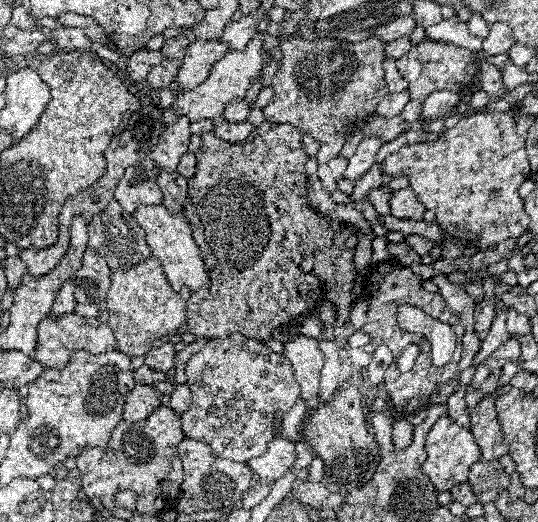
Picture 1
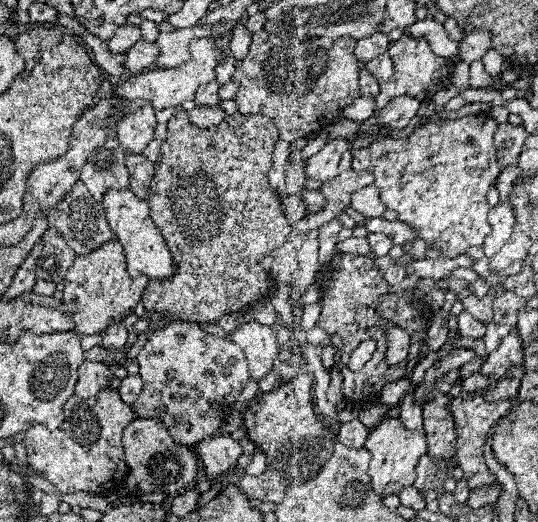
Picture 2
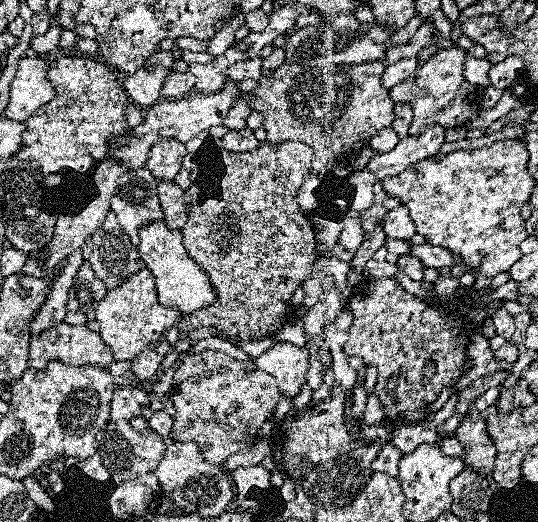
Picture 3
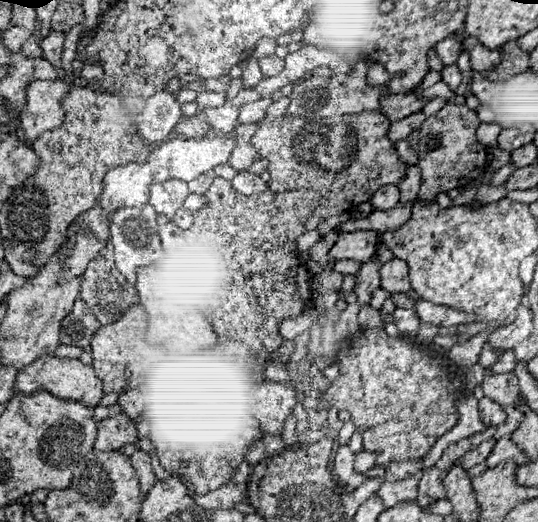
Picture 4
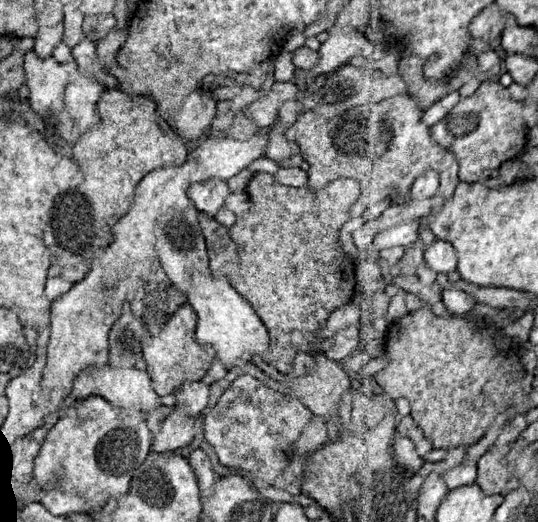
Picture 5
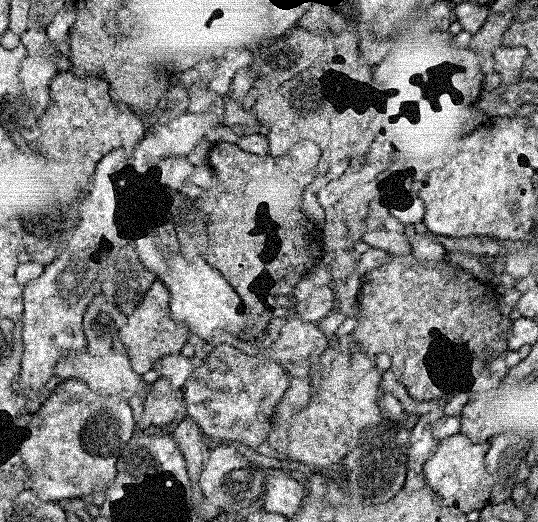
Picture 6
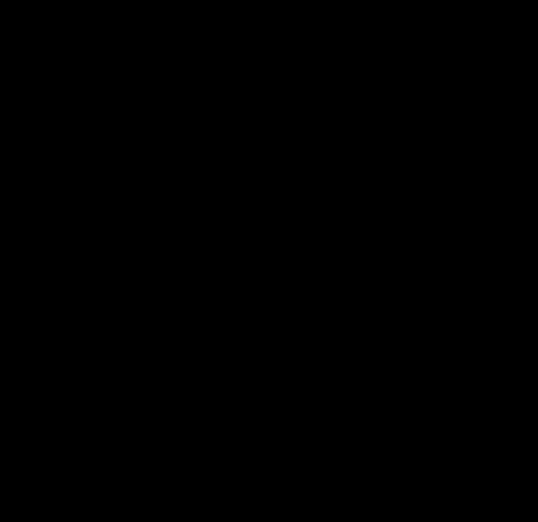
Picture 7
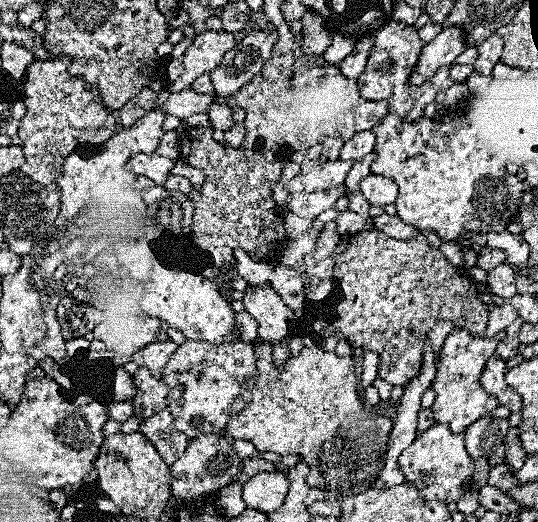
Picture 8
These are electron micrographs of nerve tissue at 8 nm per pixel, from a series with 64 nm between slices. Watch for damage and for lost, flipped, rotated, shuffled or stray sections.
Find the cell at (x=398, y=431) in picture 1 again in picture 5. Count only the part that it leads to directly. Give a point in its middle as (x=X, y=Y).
(x=432, y=493)

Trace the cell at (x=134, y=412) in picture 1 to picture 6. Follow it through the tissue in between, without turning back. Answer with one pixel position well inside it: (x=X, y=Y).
(x=165, y=404)

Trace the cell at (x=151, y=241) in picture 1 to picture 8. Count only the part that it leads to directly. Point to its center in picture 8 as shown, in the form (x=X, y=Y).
(x=186, y=300)

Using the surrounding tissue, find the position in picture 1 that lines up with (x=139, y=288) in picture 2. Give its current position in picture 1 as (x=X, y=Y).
(x=183, y=306)

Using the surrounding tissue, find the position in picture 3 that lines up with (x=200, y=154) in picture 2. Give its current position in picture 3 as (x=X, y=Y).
(x=230, y=180)

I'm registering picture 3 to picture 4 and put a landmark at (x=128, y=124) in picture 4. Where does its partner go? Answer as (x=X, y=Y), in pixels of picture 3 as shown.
(x=120, y=91)

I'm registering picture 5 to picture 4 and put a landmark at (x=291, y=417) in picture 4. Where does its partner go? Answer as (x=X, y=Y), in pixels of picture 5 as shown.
(x=346, y=406)

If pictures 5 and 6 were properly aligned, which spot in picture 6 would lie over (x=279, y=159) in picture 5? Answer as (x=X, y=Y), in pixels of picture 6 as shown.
(x=237, y=127)

